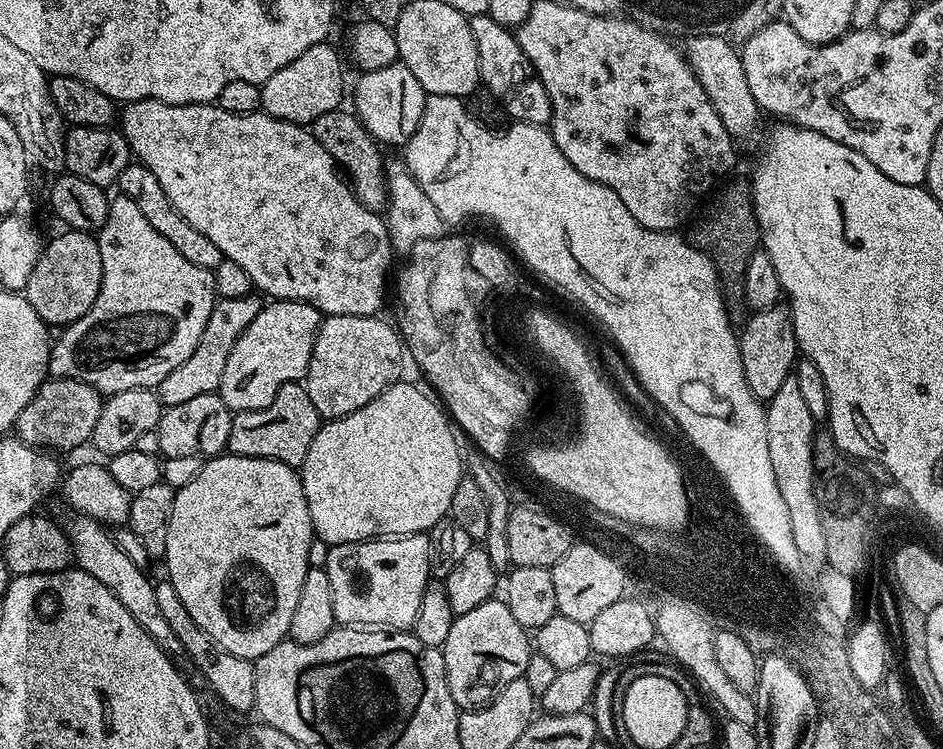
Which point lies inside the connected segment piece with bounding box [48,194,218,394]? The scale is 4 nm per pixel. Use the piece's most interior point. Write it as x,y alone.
152,305

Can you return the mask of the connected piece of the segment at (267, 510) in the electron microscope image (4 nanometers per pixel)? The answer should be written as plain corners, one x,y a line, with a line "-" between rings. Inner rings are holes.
221,454
205,459
200,465
194,482
186,482
186,486
176,489
173,509
169,514
162,560
163,563
168,563
166,578
174,586
174,590
178,590
178,598
182,598
182,606
186,606
190,618
194,618
194,622
198,622
198,626
202,626
202,630
206,630
208,637
222,650
238,658
246,658
255,662
262,654
274,650
274,646
284,643
288,636
290,618
294,618
294,606
298,606
298,594
302,594
302,582
309,569
308,555
312,539
314,539
312,519
297,469
277,460

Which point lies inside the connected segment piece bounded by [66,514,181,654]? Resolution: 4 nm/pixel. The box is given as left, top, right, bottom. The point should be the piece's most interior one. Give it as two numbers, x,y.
94,550

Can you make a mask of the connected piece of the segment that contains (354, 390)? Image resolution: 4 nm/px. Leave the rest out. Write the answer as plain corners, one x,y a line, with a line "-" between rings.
324,316
316,329
308,374
302,383
314,402
314,410
325,420
354,414
366,402
378,398
391,384
401,379
400,367
406,364
406,345
397,329
374,316

